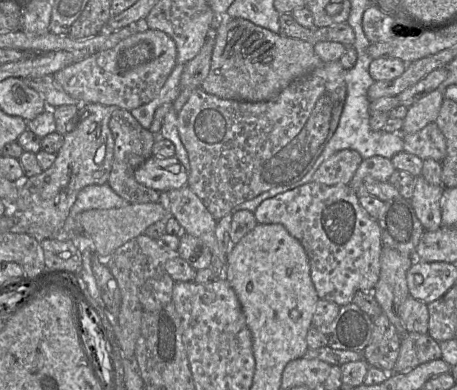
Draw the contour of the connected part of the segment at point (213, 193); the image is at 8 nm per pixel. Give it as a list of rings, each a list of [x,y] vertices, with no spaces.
[[[339,61],[323,62],[274,98],[260,102],[222,99],[201,88],[191,93],[178,113],[178,132],[190,162],[187,185],[217,221],[235,206],[272,188],[296,183],[309,172],[338,127],[346,99],[344,73]]]

